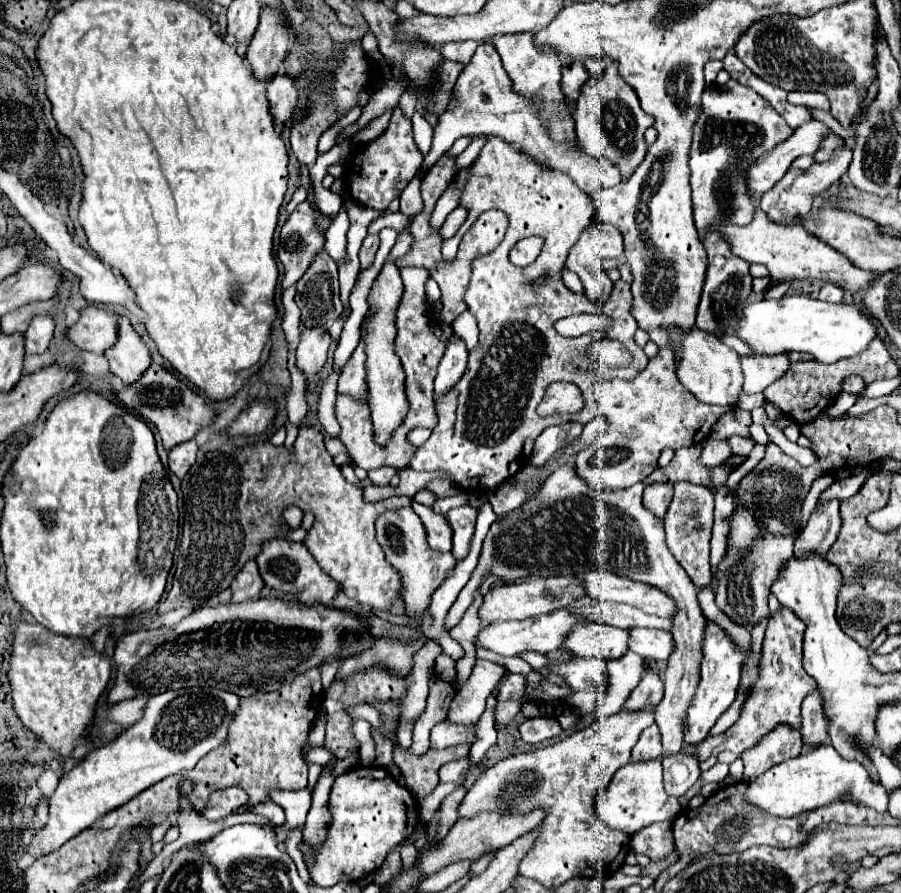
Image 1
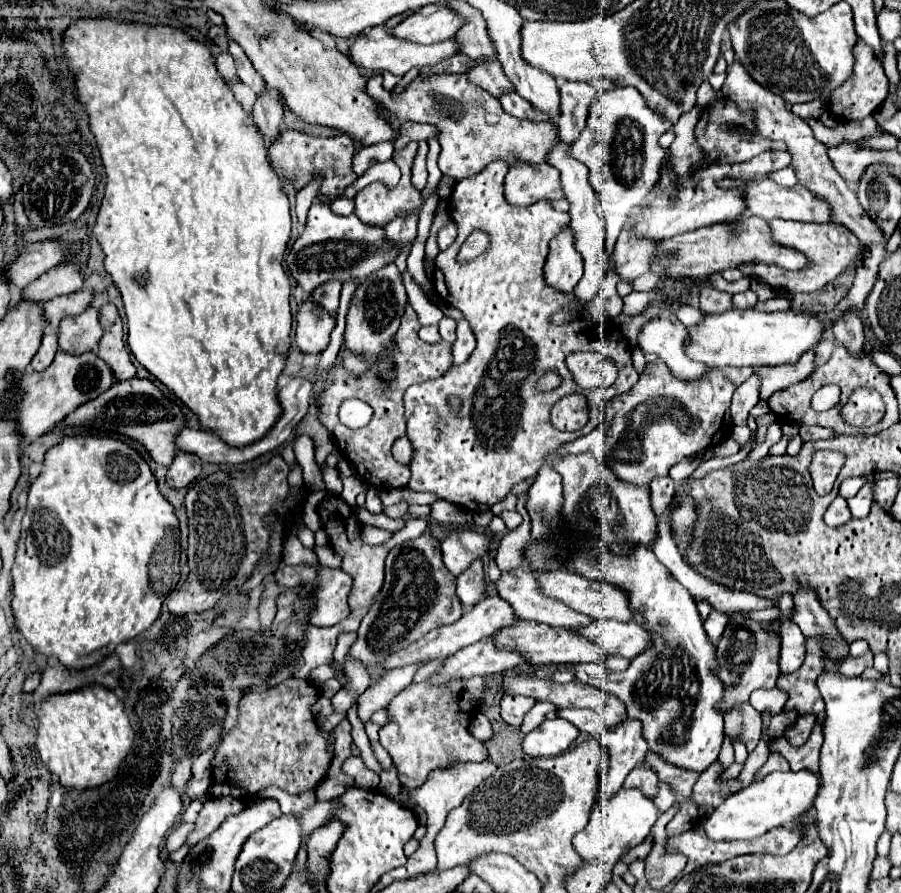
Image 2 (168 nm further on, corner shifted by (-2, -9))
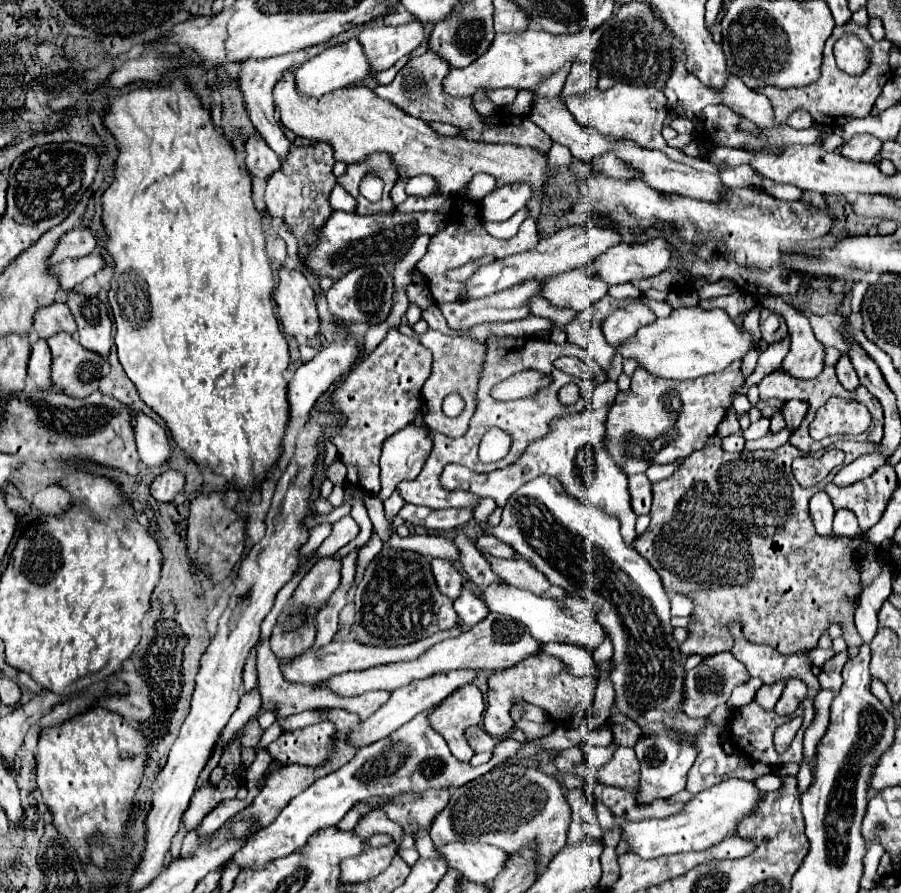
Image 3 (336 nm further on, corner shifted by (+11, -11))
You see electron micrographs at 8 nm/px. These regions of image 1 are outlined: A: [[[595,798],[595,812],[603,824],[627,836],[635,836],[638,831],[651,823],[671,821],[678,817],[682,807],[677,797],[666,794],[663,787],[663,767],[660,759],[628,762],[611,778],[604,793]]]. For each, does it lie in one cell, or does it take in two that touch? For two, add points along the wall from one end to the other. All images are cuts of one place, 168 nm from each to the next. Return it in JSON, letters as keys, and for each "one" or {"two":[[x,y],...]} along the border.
{"A":"one"}

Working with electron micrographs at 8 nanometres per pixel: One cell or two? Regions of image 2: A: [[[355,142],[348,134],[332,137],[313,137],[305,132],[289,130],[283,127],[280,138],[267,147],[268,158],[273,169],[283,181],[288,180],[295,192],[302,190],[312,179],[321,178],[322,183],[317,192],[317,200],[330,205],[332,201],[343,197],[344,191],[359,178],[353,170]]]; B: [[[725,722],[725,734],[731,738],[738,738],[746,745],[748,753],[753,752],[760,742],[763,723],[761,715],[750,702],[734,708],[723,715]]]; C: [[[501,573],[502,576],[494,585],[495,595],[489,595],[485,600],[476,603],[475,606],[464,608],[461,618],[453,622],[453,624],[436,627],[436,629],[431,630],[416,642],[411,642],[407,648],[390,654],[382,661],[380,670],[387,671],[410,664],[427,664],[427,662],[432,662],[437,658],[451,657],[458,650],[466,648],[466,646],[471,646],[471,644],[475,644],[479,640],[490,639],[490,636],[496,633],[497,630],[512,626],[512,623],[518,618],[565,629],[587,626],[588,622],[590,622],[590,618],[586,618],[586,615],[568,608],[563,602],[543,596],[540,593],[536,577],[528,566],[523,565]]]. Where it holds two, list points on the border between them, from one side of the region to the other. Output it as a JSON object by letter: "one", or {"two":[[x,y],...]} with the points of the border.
{"A":"one","B":"one","C":{"two":[[495,594],[499,595],[518,617]]}}

